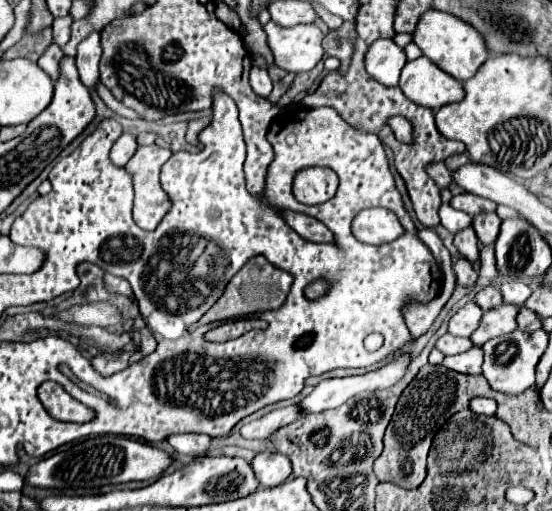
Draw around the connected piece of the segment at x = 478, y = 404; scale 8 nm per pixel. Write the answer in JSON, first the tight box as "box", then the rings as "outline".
{"box":[470,397,496,415],"outline":[[[476,397],[476,399],[472,399],[470,409],[472,409],[474,413],[494,415],[494,413],[496,413],[496,401],[492,401],[492,399],[484,399],[484,397]]]}

